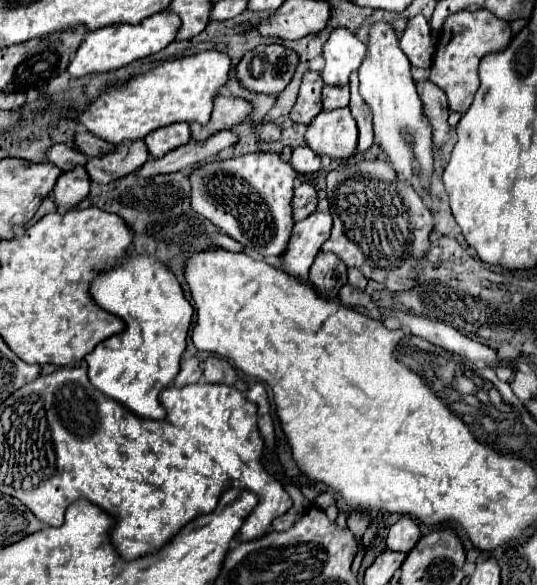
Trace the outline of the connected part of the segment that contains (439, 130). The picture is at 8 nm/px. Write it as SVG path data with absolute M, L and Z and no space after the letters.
M418 80L416 90L418 90L418 96L422 98L422 106L432 126L432 142L436 146L444 144L450 138L450 126L448 126L450 110L448 110L446 94L438 86L430 84L428 80Z

